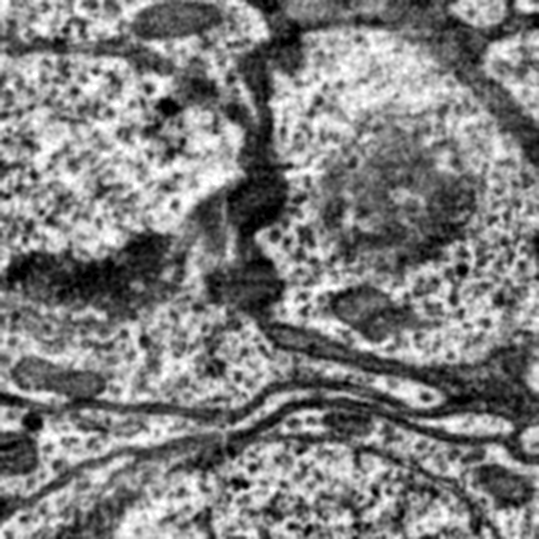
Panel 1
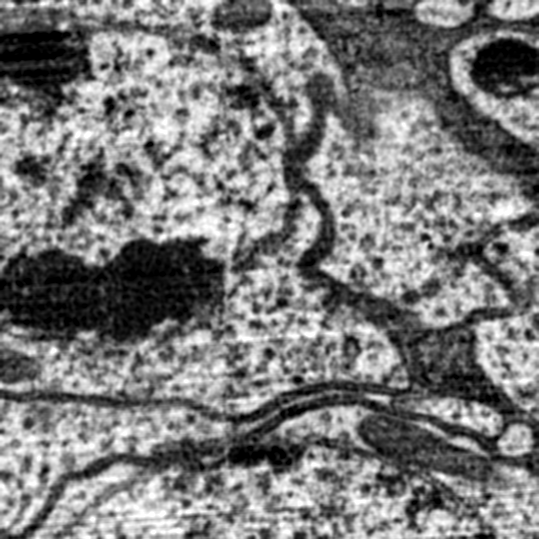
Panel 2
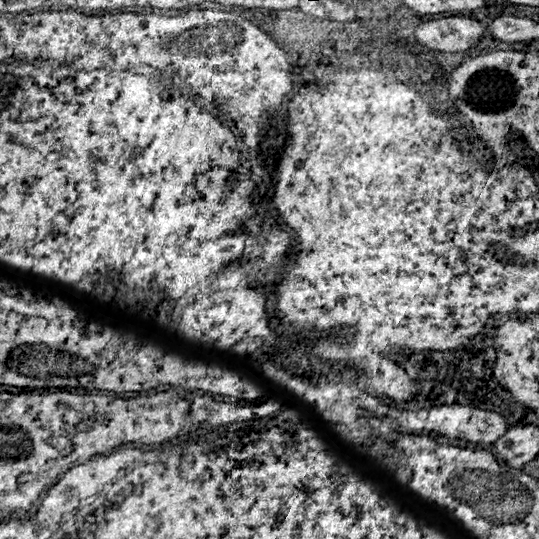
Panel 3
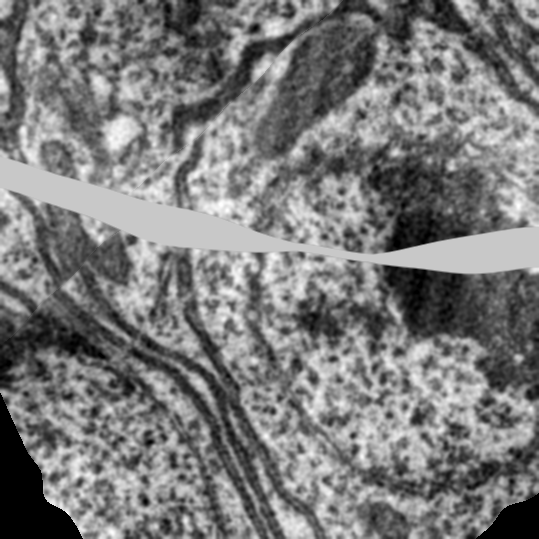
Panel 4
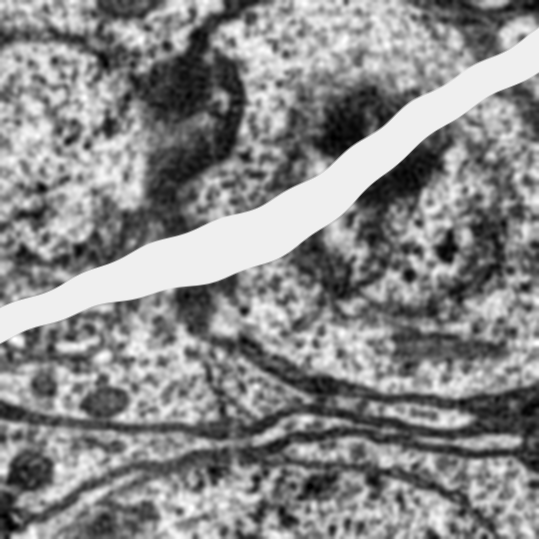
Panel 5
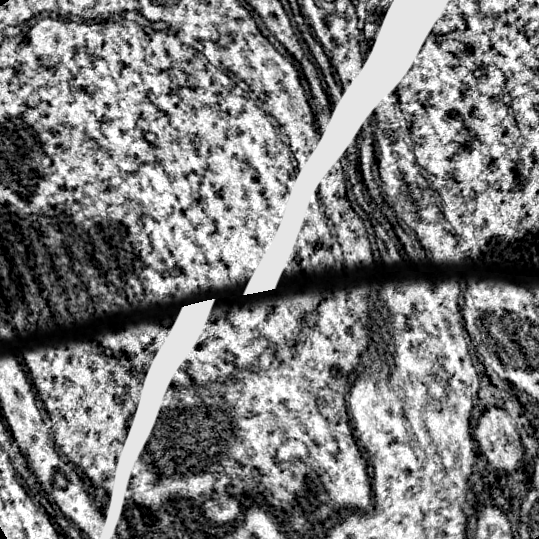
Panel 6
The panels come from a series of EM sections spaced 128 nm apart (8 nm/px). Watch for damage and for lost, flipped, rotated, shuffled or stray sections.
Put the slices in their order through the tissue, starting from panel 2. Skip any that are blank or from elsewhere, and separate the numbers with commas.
2, 3, 1, 5, 4, 6

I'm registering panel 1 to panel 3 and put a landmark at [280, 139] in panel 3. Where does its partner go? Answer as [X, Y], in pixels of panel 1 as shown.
[296, 111]

